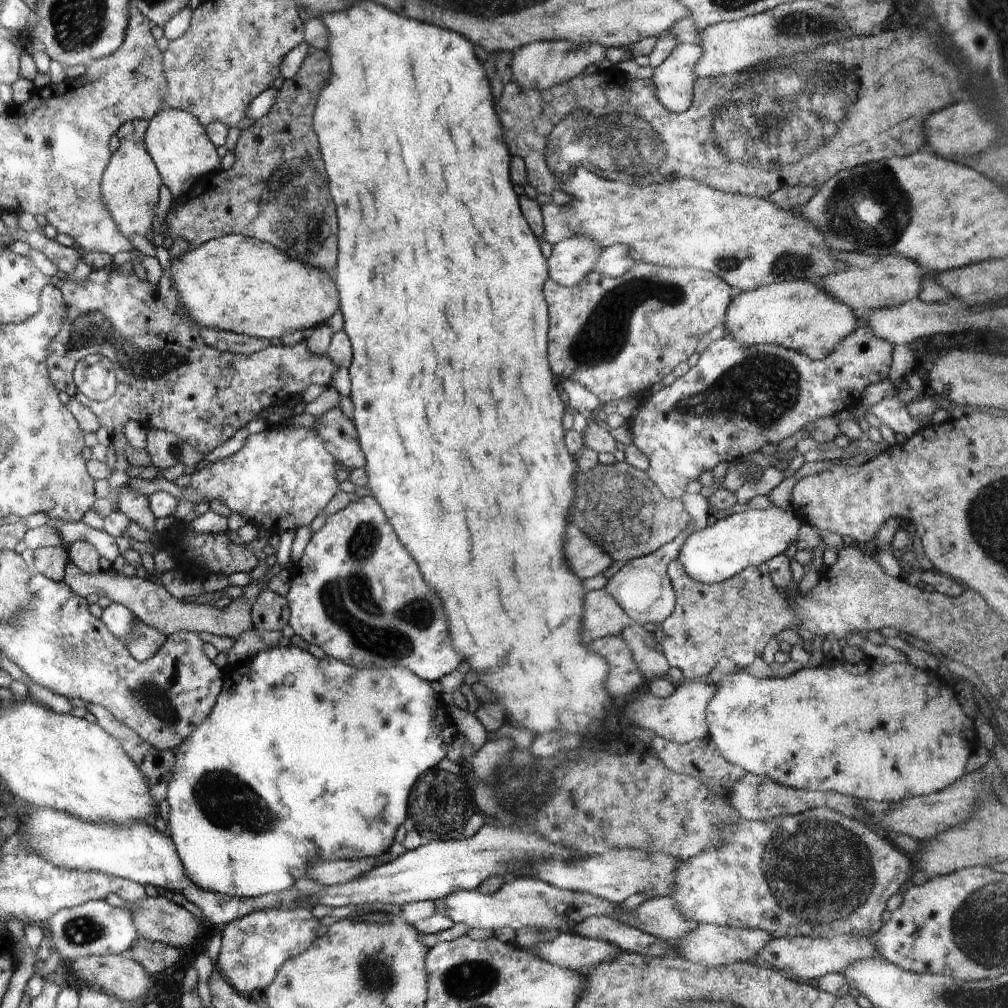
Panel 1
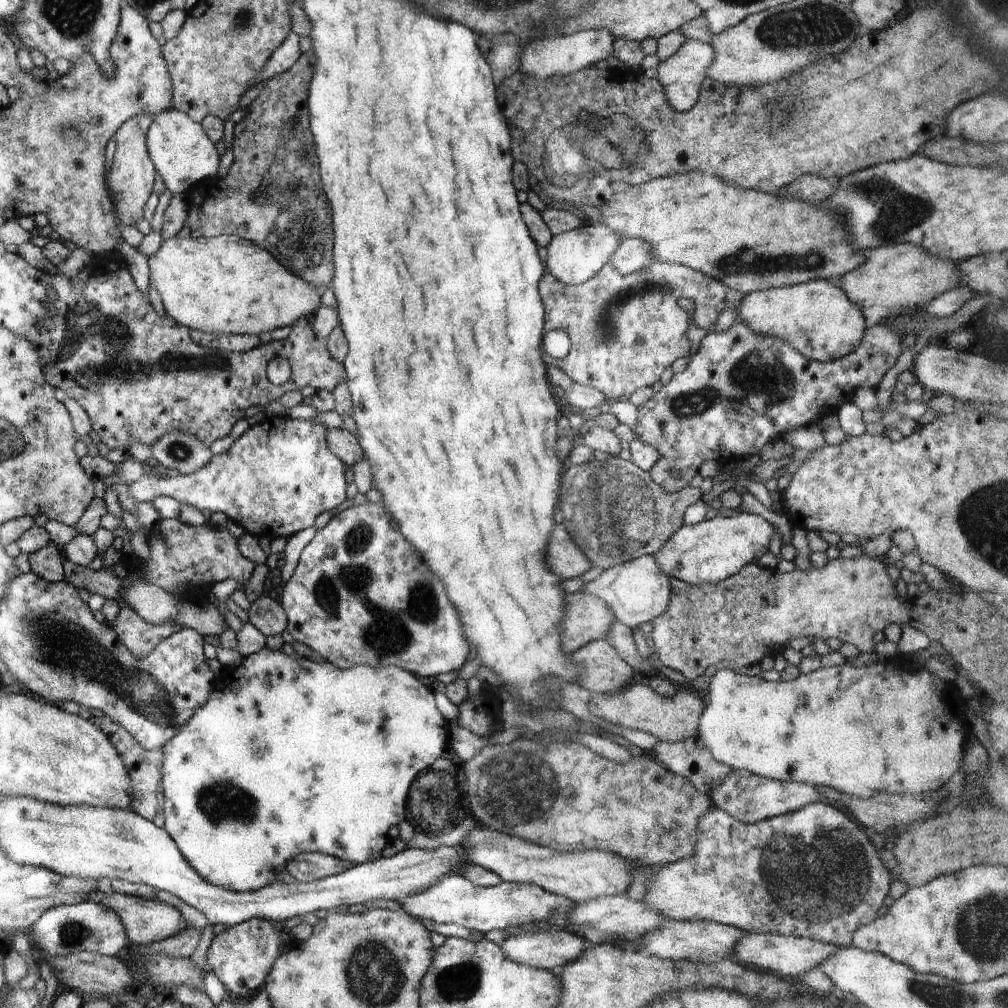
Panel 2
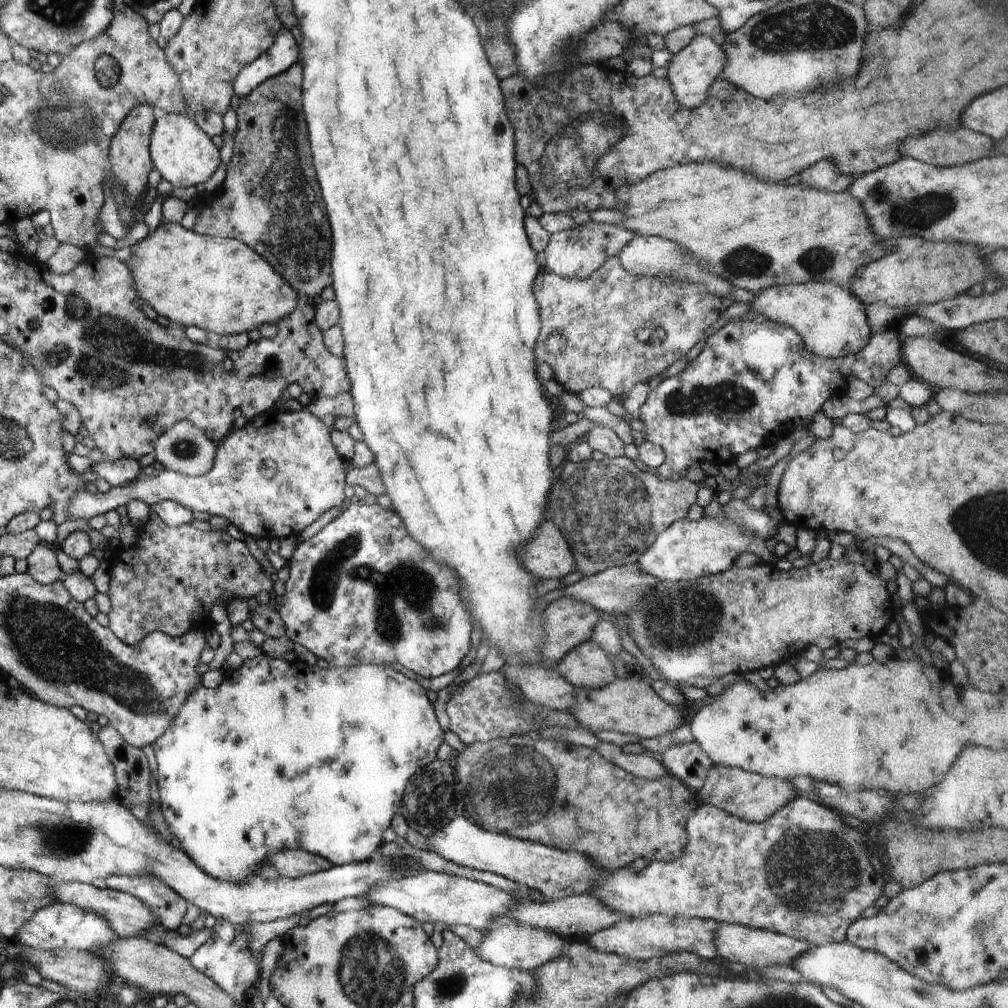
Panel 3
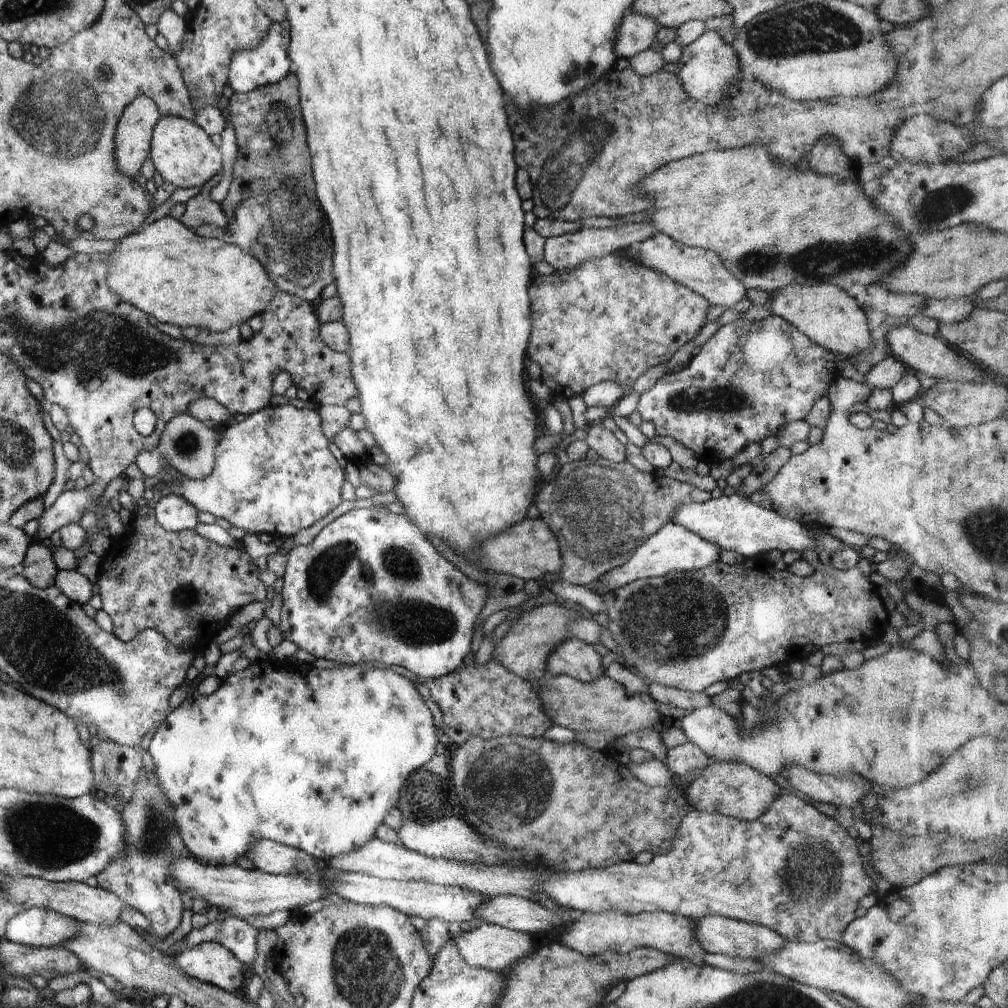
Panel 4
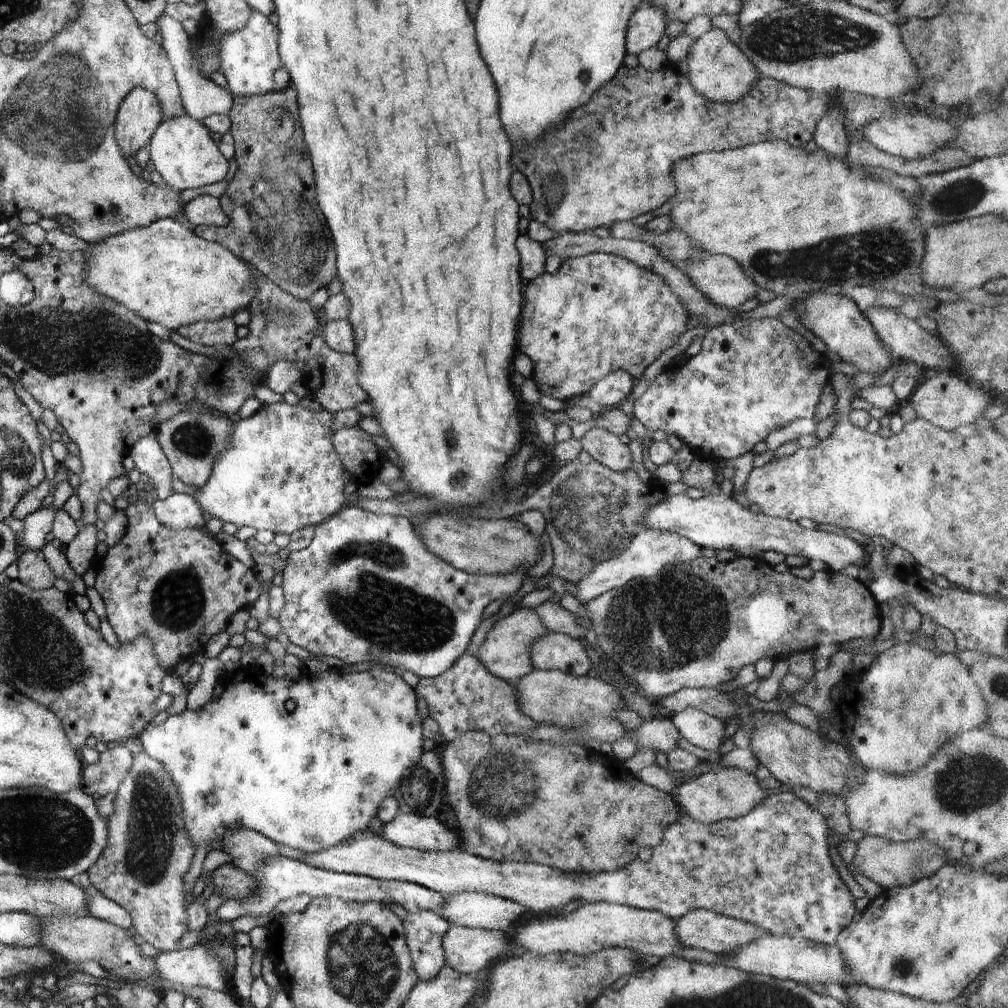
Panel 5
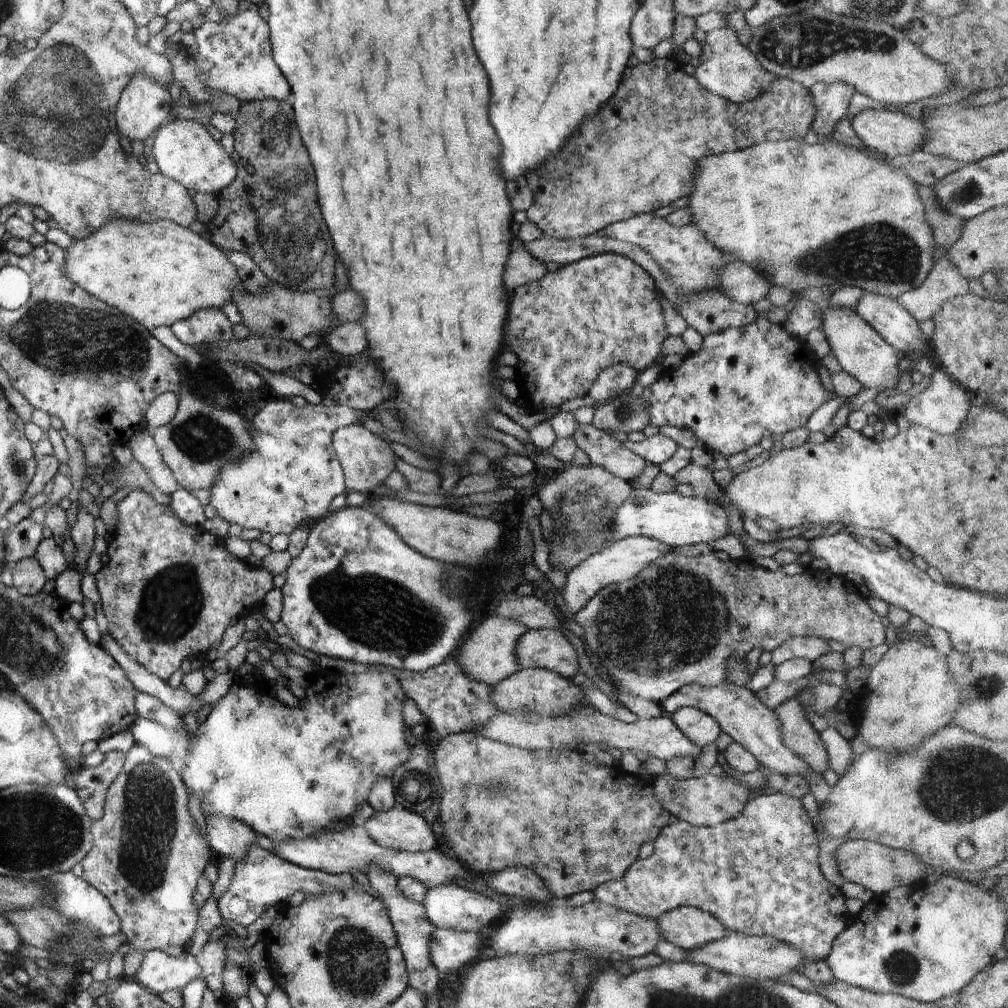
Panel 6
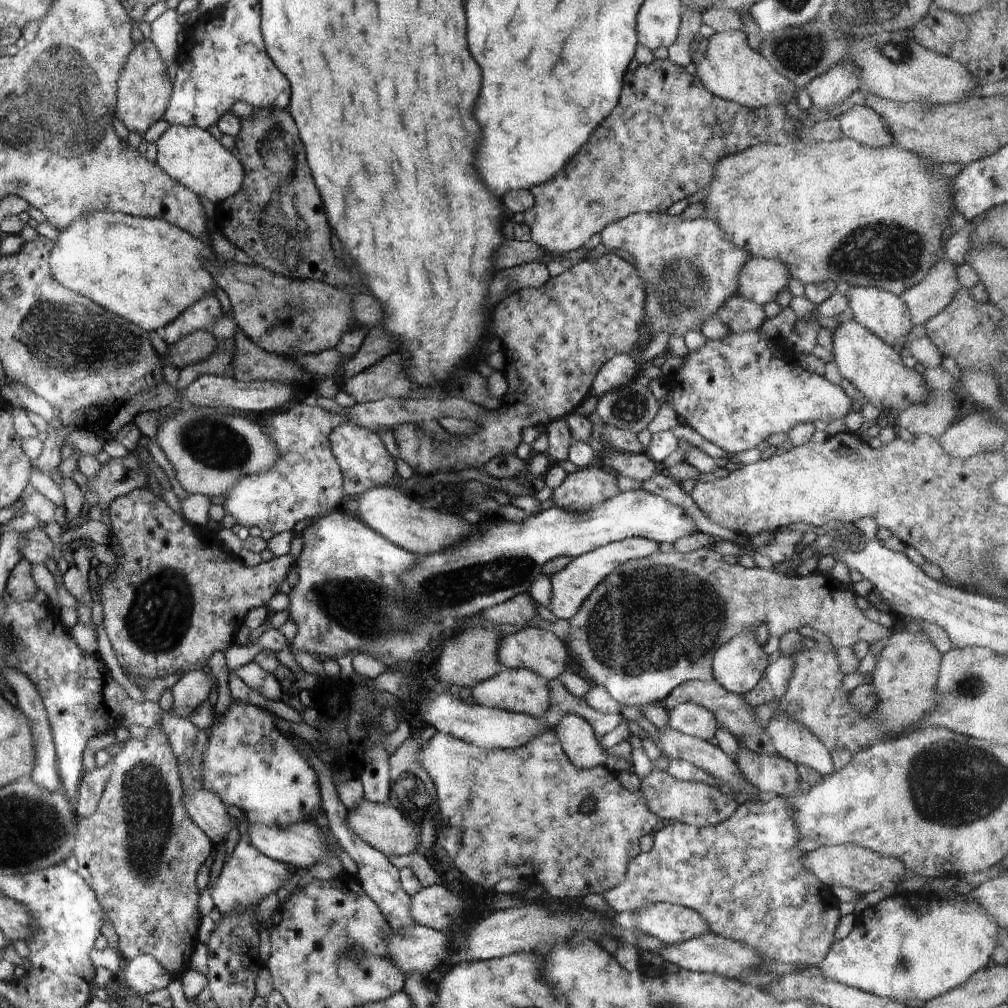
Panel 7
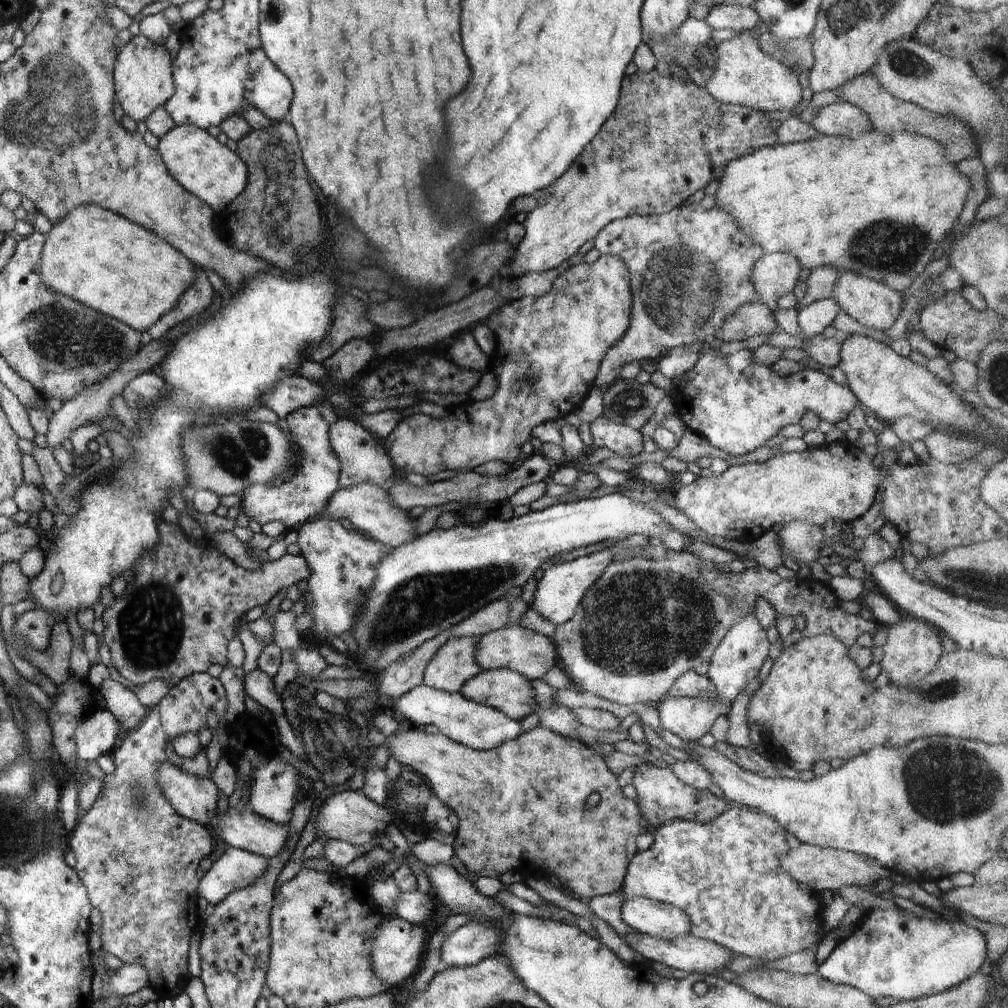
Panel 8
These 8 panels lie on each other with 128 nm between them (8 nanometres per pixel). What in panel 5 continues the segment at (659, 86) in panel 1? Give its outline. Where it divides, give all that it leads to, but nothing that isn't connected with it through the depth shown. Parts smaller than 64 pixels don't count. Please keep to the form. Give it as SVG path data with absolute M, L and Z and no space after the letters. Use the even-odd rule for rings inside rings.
M714 27L695 39L687 63L689 66L687 77L692 88L712 102L738 102L754 86L756 76L760 77L754 64L748 60L742 49L732 44L723 30Z

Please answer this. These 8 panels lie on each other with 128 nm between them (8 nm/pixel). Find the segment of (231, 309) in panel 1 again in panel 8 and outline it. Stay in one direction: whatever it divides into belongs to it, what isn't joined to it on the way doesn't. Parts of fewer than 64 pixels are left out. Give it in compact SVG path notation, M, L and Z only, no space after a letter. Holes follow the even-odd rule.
M84 204L52 225L42 251L40 276L54 292L144 332L192 286L198 269L172 244L119 213Z

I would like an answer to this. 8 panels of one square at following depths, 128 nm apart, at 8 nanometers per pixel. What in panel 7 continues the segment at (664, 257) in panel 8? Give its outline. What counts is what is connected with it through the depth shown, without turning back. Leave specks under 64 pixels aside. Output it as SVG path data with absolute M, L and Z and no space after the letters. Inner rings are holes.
M664 212L631 213L622 220L609 224L600 231L601 243L610 250L624 250L634 258L637 271L644 280L644 330L656 335L658 332L668 332L674 336L682 336L688 330L699 330L706 318L724 304L738 290L738 276L744 268L744 262L751 260L748 250L732 244L725 232L712 218L698 217L694 220L680 218ZM619 354L610 358L598 371L592 383L591 394L600 398L617 388L626 386L636 378L634 360L628 354Z

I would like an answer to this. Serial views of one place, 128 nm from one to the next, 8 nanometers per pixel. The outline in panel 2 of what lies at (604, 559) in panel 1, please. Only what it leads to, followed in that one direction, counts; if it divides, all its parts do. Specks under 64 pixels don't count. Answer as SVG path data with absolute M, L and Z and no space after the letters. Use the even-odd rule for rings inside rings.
M556 524L546 546L546 566L558 578L576 578L592 568L592 562L576 544L572 544L564 526Z

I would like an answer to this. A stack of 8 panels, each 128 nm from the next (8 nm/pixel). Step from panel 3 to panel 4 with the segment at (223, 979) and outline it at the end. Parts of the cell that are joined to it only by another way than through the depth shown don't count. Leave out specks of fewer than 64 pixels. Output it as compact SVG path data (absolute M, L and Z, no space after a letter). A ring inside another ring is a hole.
M203 942L178 952L174 964L190 978L235 994L243 993L247 983L245 972L250 968L218 942Z

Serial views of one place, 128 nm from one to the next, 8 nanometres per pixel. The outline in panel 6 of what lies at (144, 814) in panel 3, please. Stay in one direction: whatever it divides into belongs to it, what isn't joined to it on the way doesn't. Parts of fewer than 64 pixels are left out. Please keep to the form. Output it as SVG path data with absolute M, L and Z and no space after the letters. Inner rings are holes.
M120 750L109 751L104 754L102 764L97 767L83 765L68 776L67 784L73 787L83 801L92 821L104 816L106 793L120 774L125 758L125 753Z

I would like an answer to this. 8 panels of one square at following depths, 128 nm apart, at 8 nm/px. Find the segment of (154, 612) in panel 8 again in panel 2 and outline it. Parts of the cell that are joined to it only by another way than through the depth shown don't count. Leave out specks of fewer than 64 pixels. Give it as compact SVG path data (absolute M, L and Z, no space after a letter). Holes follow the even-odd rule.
M179 518L160 519L156 528L152 528L147 534L150 558L141 560L138 569L128 568L130 571L125 580L130 584L139 581L156 584L170 596L180 596L184 584L212 586L214 582L222 582L228 578L244 586L252 576L256 564L240 553L237 542L238 538L225 527L211 524L194 527L184 524ZM119 600L118 604L120 604L120 614L116 616L113 628L119 640L123 641L137 658L146 658L150 649L182 628L172 620L166 620L164 624L158 626L150 624L126 602Z

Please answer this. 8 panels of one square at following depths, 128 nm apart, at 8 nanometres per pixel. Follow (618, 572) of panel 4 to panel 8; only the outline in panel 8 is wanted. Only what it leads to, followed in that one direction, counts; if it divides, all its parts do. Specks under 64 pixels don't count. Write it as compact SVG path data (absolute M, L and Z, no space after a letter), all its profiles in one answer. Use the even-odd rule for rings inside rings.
M642 534L630 535L624 539L619 539L618 542L611 547L578 557L570 562L545 565L544 575L540 580L537 580L537 589L531 608L536 610L542 618L550 620L550 622L553 622L555 625L564 624L564 622L570 620L572 616L576 614L580 600L582 600L584 594L588 592L588 588L602 576L604 570L616 561L616 558L618 558L622 552L632 552L632 550L636 550L636 548L646 548L648 543L647 536L642 536Z

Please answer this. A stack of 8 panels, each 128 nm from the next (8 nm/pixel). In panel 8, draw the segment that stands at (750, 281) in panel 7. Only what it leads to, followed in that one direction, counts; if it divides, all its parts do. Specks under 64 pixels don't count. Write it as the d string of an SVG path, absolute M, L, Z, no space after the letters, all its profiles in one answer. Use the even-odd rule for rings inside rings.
M764 253L752 272L752 282L760 296L759 302L773 313L779 310L778 300L793 292L802 269L792 254Z

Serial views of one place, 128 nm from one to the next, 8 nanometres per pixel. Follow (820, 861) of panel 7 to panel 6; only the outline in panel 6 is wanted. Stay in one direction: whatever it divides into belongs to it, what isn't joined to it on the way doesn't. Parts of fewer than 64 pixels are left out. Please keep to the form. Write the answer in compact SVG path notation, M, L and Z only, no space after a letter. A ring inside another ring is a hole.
M858 839L845 840L837 849L838 872L846 882L854 882L872 890L876 895L886 894L893 888L911 886L924 880L930 870L910 850L892 849L878 842Z

